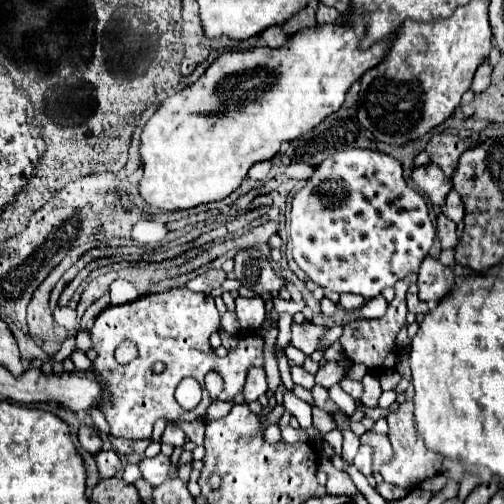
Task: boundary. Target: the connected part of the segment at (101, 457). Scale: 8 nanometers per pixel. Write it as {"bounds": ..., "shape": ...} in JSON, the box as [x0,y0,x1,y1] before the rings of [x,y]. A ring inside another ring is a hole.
{"bounds":[94,450,120,480],"shape":[[[100,450],[100,452],[94,456],[94,460],[96,460],[96,466],[98,466],[100,480],[112,478],[112,476],[116,476],[116,472],[120,470],[120,458],[118,458],[118,454],[116,454],[114,450],[108,450],[108,452]]]}

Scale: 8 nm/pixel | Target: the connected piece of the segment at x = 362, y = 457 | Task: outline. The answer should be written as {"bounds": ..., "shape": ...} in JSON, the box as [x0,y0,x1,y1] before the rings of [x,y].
{"bounds":[354,446,372,476],"shape":[[[360,446],[358,448],[358,454],[354,458],[354,466],[364,474],[364,476],[370,476],[372,474],[372,446]]]}

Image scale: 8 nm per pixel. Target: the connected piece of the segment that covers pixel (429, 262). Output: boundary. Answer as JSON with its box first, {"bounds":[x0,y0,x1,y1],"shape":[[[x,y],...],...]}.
{"bounds":[418,256,456,304],"shape":[[[426,256],[418,272],[418,288],[420,288],[418,296],[424,302],[438,304],[446,294],[452,292],[454,286],[456,286],[456,278],[452,270],[444,266],[440,260]]]}

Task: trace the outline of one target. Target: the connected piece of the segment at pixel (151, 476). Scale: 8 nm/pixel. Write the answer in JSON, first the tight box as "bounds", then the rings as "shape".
{"bounds":[138,452,174,486],"shape":[[[162,452],[158,456],[154,456],[154,458],[142,458],[138,462],[138,468],[142,472],[142,478],[146,482],[150,482],[152,486],[164,482],[164,478],[168,478],[168,470],[174,470],[170,466],[170,458],[164,456]]]}

